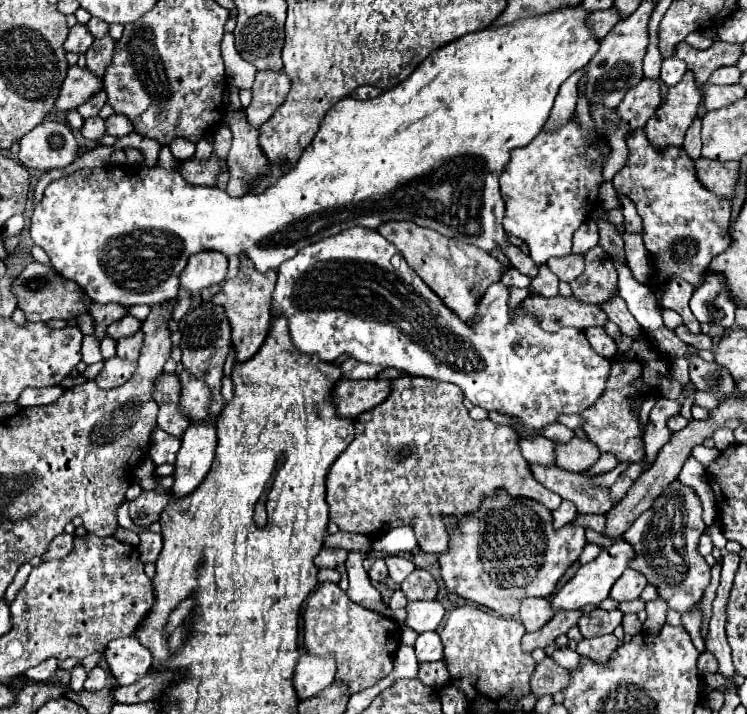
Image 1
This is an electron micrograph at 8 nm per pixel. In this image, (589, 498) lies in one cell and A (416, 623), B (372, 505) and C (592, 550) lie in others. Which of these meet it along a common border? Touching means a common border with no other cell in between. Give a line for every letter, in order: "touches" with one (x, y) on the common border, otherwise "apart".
A: apart
B: touches (542, 484)
C: apart

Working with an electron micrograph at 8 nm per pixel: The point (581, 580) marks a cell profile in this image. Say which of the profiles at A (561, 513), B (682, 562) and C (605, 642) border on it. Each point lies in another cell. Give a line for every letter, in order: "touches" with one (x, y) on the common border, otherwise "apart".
A: apart
B: touches (633, 550)
C: apart

